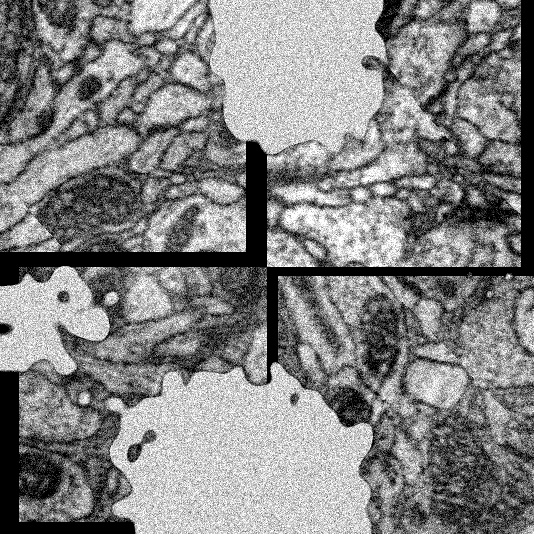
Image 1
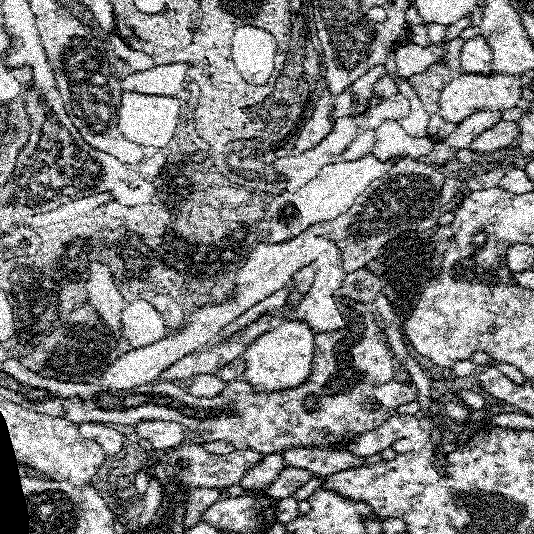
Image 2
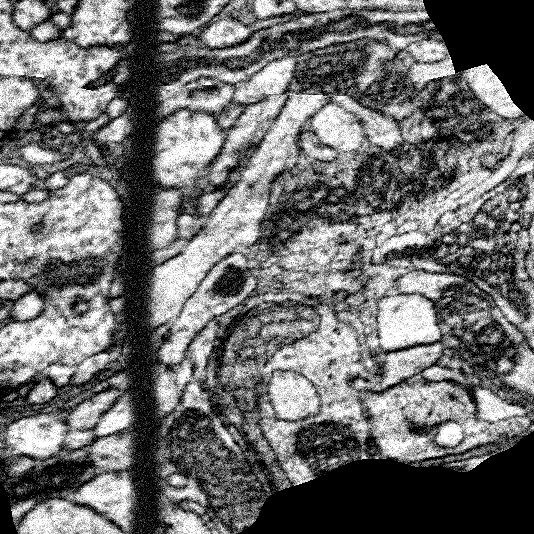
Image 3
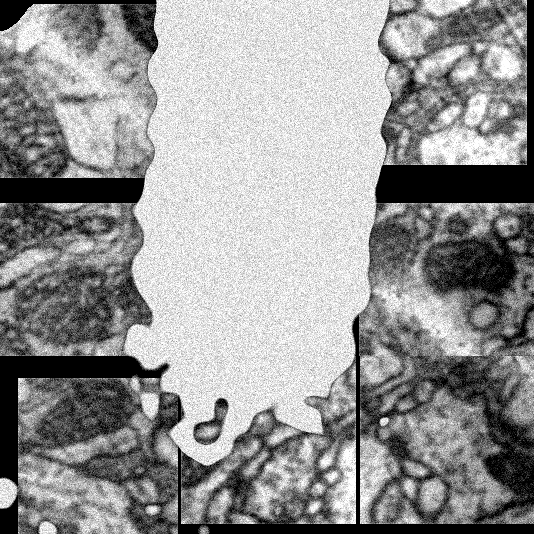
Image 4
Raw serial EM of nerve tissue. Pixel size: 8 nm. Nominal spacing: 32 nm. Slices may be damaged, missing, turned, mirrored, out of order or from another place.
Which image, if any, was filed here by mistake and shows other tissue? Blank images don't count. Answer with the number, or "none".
none

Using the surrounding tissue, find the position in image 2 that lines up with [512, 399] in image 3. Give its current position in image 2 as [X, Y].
[79, 9]

